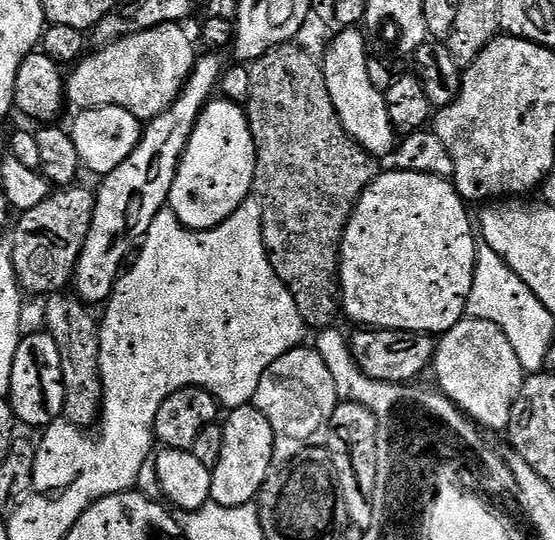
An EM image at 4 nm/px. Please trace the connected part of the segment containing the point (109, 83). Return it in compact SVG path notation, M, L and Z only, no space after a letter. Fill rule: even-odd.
M167 22L137 34L127 34L117 42L107 43L100 48L97 54L81 57L72 70L76 71L70 76L68 74L66 78L67 101L69 103L72 101L80 110L96 110L100 106L117 106L141 120L157 118L162 111L172 107L172 103L180 95L181 88L184 87L188 77L192 74L192 69L196 66L198 50L194 42L194 47L192 47L192 42L188 39L184 28L183 25L175 22Z

